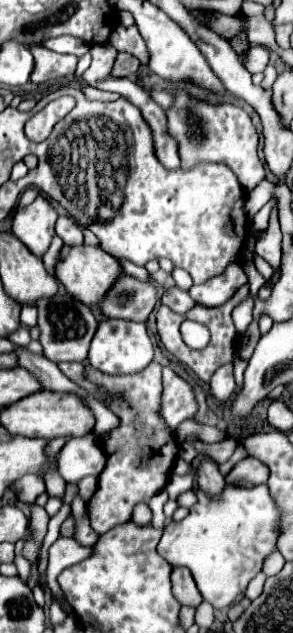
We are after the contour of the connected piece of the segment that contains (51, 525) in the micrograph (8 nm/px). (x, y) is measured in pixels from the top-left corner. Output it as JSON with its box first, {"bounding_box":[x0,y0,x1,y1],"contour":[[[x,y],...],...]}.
{"bounding_box":[40,506,70,588],"contour":[[[62,506],[62,510],[56,514],[56,516],[52,516],[50,518],[50,522],[48,522],[48,532],[46,532],[46,538],[44,538],[44,546],[42,546],[42,564],[40,564],[40,568],[42,568],[42,588],[46,588],[46,564],[48,564],[48,556],[46,556],[46,550],[48,550],[48,546],[60,536],[60,524],[66,520],[70,516],[70,508],[68,506]]]}

